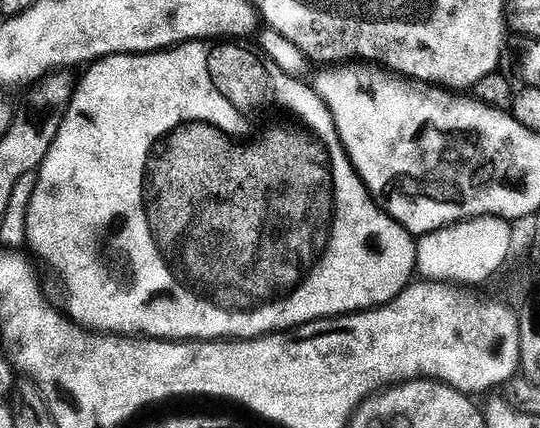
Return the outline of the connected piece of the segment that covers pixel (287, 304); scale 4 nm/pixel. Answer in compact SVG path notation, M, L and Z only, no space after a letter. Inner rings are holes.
M222 41L217 45L211 45L209 42L187 42L181 46L171 47L169 50L154 51L150 54L119 54L111 55L99 62L95 62L89 68L90 78L86 86L81 88L83 96L80 100L74 99L70 103L70 112L61 120L59 135L55 139L54 146L48 152L46 159L40 168L38 179L38 192L34 195L34 200L28 203L29 217L27 221L27 237L29 246L34 246L34 251L46 263L51 263L60 274L66 278L66 287L70 290L72 297L69 314L73 316L77 322L81 323L87 329L93 329L99 333L109 333L111 335L128 335L131 337L149 337L152 339L160 339L163 341L199 341L199 340L251 340L259 337L270 337L275 333L290 333L293 327L302 327L305 323L314 323L317 319L330 319L333 315L345 317L353 315L355 312L365 312L373 308L381 307L383 304L390 304L407 286L409 286L415 275L418 266L418 249L415 236L404 230L399 225L397 219L391 218L386 214L385 210L378 204L370 203L372 200L371 192L361 178L356 177L356 168L354 163L342 142L342 136L338 129L338 121L334 117L331 108L322 111L322 106L326 103L320 100L320 96L310 95L313 88L309 82L304 81L301 87L298 87L301 78L284 73L284 69L280 69L280 65L270 62L269 59L256 53L253 55L246 47L237 47L239 45L234 41ZM142 205L150 205L150 217L142 213ZM326 215L330 215L330 223L334 223L334 227L330 227L330 235L326 235ZM146 223L150 223L148 227L154 225L154 231L158 235L158 243L162 245L170 265L172 265L172 277L170 275L170 267L168 273L154 249L154 243L150 239L148 227Z

